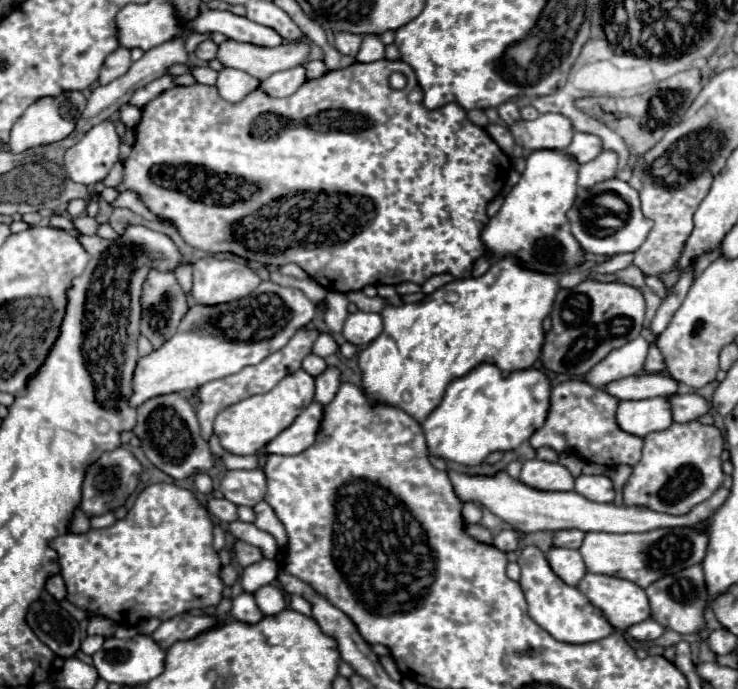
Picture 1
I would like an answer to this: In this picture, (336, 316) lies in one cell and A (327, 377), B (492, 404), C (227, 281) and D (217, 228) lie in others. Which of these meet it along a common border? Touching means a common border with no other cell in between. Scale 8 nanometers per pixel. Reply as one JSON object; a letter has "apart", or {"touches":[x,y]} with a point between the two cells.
{"A":"apart","B":"apart","C":"apart","D":{"touches":[337,291]}}

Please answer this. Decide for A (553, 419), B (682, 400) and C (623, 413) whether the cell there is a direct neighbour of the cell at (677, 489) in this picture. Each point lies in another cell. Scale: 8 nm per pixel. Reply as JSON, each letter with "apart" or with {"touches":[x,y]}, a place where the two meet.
{"A":{"touches":[641,454]},"B":{"touches":[685,421]},"C":{"touches":[659,430]}}

